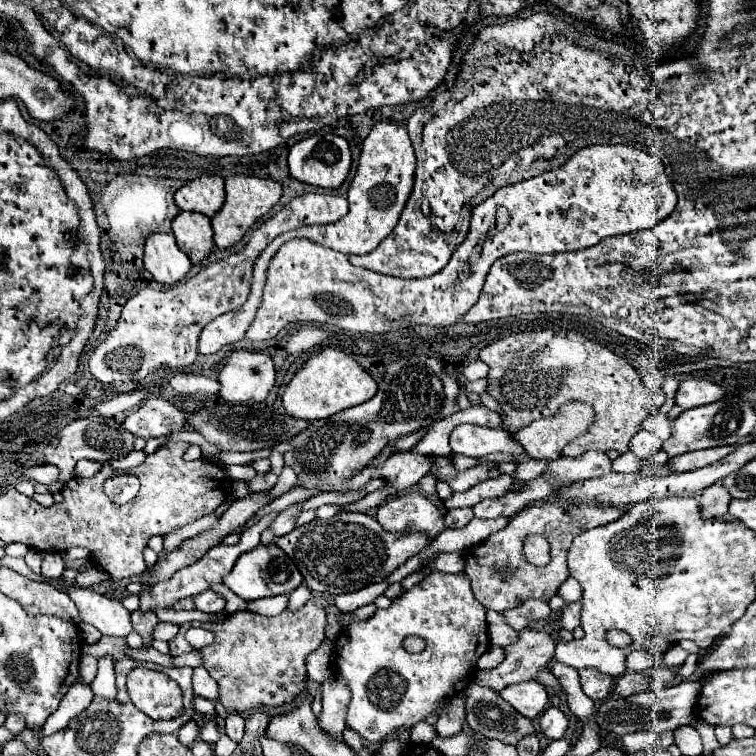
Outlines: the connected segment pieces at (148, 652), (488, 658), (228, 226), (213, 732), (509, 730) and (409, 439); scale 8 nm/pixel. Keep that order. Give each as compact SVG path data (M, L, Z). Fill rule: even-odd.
M128 647L126 655L136 659L136 661L150 661L150 663L158 663L158 665L164 665L164 667L170 667L170 661L172 661L170 655L158 653L154 647L140 647L140 649Z
M492 647L490 651L486 651L486 653L478 659L478 669L492 669L492 667L500 665L502 659L504 659L504 649L502 649L502 647Z
M248 175L228 177L226 179L226 203L212 217L216 247L228 249L228 247L236 245L244 237L244 233L280 201L280 195L282 195L282 185L278 181L258 179L258 177L248 177Z
M208 721L208 723L200 729L200 739L206 741L206 743L210 743L210 745L214 745L214 743L220 739L220 731L218 731L216 723Z
M466 689L466 721L476 733L510 745L536 733L534 723L510 709L492 689Z
M422 429L422 431L416 431L416 433L410 433L410 435L406 435L406 437L396 439L396 441L394 441L396 451L408 451L408 449L412 449L412 447L416 445L416 441L418 441L418 439L422 439L422 435L424 435L424 433L426 433L426 431Z

